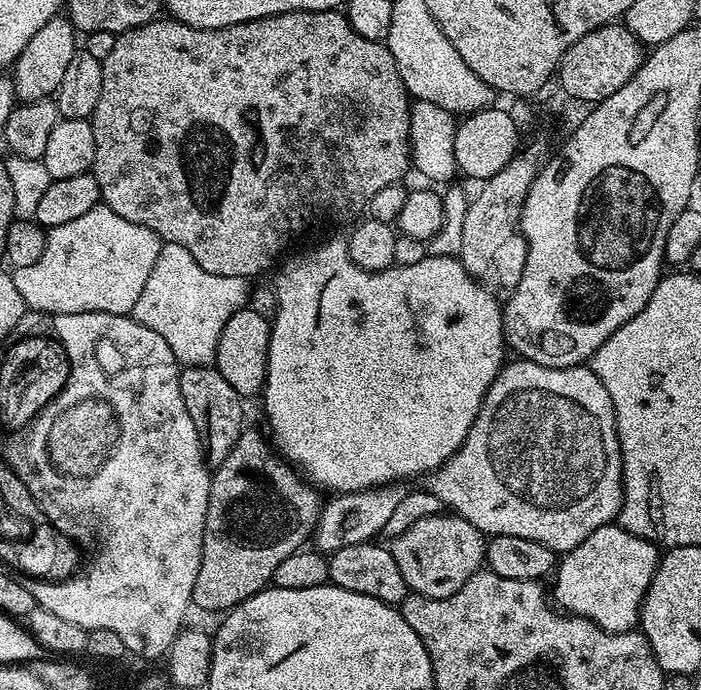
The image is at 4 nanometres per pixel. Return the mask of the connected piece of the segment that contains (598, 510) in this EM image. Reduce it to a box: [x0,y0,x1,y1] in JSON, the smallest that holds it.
[426,358,624,554]

